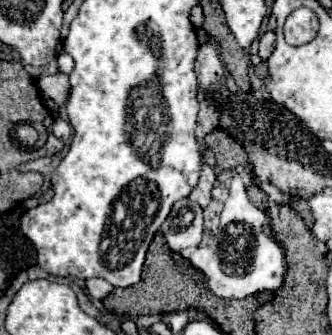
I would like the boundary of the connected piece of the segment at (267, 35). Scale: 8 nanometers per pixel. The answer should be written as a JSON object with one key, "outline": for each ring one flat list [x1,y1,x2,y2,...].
{"outline":[[268,30,268,32,264,32,264,34,260,36,260,58,262,58,262,60,266,60,266,58,272,54,272,50,274,50,274,40,276,40,276,34,274,34,272,30]]}

